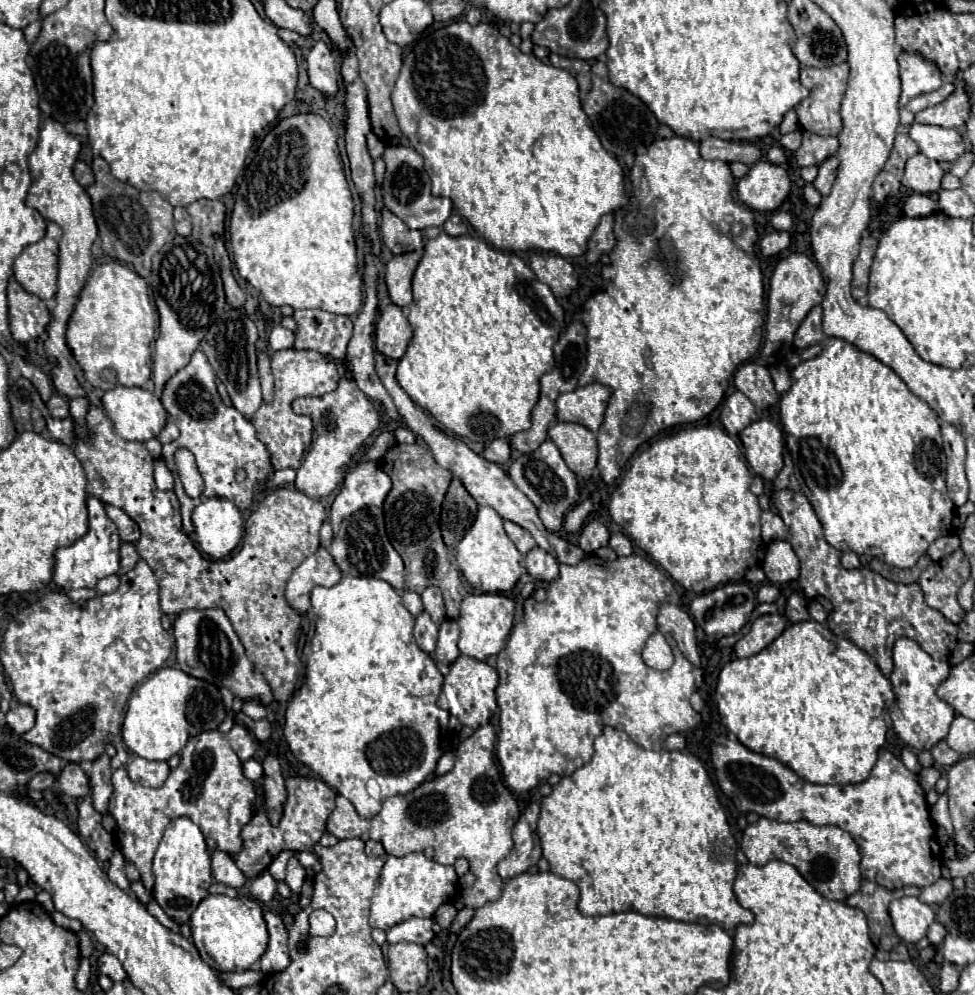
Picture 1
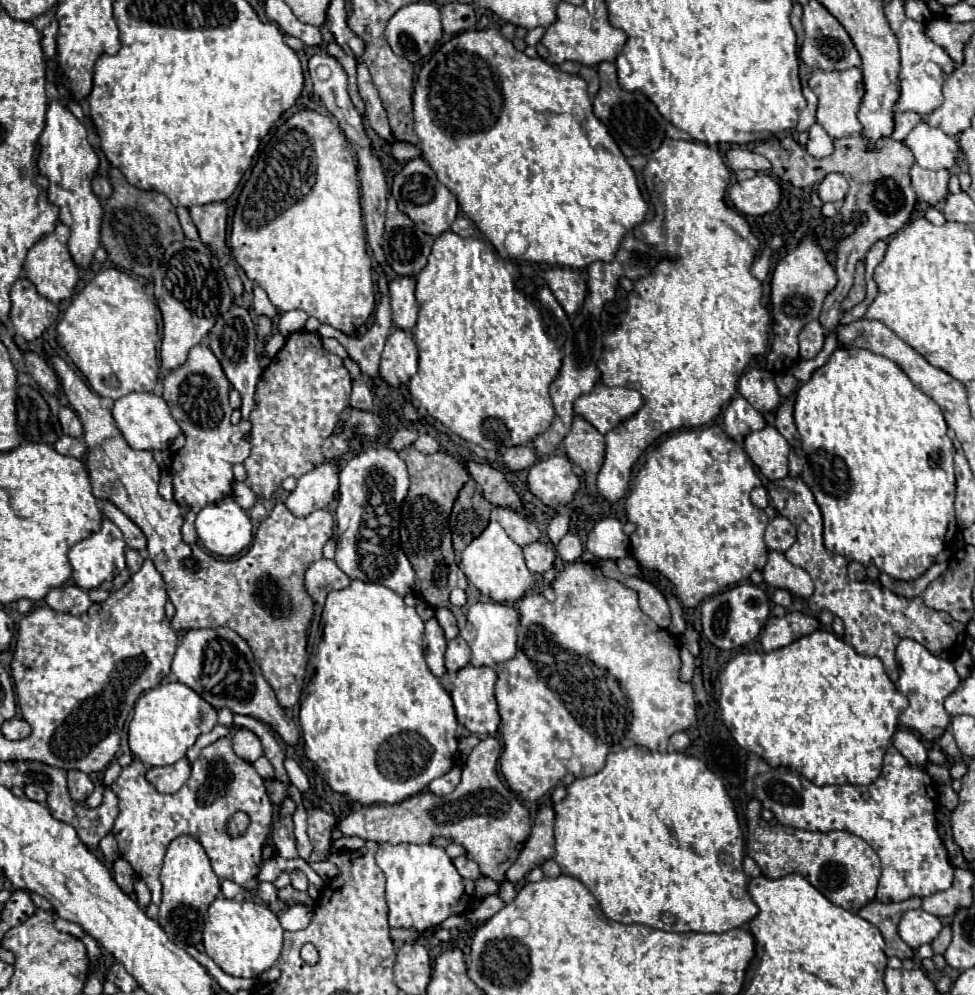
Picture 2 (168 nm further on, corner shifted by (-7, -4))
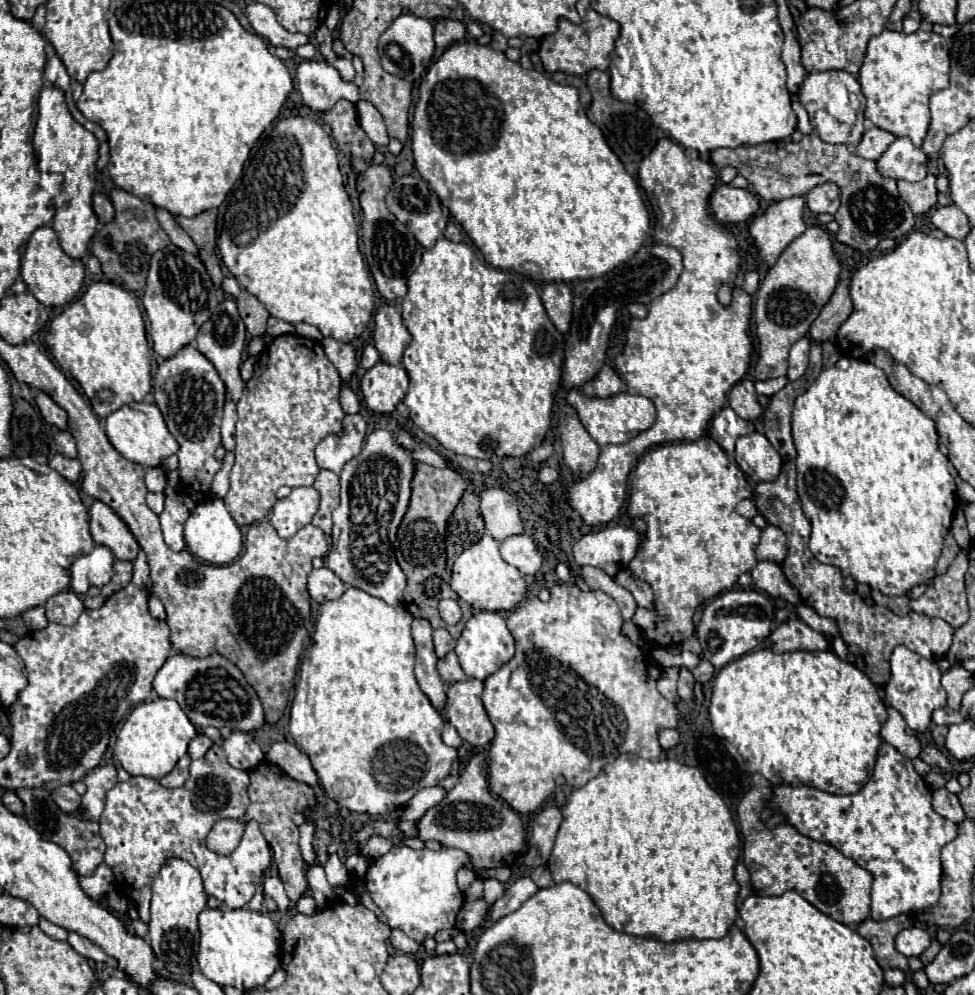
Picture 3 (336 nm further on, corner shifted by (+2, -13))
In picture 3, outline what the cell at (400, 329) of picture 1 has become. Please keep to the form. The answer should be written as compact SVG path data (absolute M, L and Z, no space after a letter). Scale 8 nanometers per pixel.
M380 360L364 374L360 388L370 410L388 414L404 398L408 388L408 374L402 366Z

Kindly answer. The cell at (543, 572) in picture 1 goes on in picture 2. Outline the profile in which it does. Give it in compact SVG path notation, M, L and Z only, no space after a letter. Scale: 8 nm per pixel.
M533 541L533 543L525 545L523 555L525 555L525 563L527 563L529 571L533 571L533 573L549 571L553 561L555 561L553 545L551 543L541 543L541 541Z

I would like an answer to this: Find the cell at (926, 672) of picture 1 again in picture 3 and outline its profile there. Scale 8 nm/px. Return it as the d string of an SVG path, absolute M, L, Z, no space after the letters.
M896 646L890 658L890 668L892 668L892 676L884 688L886 690L884 702L902 714L910 730L926 732L932 722L932 712L936 708L946 706L946 692L940 684L942 672L938 664L922 658L920 654L914 654L906 646Z

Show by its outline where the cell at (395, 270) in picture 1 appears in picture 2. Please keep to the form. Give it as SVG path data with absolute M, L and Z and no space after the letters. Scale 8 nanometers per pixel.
M397 277L389 283L389 303L393 313L393 325L409 331L417 325L417 301L415 301L415 279Z

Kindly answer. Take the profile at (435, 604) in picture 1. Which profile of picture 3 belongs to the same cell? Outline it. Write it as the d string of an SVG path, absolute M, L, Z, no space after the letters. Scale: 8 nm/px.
M444 628L434 630L434 648L436 648L438 658L444 658L450 650L454 650L454 646L456 646L456 640L448 634L448 630Z

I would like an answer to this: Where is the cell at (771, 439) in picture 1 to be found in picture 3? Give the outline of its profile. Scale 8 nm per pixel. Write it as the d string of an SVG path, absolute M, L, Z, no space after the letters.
M760 432L740 436L738 442L736 442L734 458L736 458L738 466L754 482L774 480L774 478L778 478L780 468L782 468L782 458L772 448L768 438Z

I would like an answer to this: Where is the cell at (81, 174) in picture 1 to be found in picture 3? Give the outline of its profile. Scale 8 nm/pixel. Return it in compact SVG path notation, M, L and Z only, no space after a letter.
M94 194L92 208L94 208L100 222L110 222L114 218L114 206L106 194Z

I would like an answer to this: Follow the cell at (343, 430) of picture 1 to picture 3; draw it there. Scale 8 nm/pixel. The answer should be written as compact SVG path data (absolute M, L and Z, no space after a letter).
M312 486L292 488L290 496L276 502L272 508L270 522L280 534L280 538L294 536L302 526L312 522L312 516L318 510L318 490Z

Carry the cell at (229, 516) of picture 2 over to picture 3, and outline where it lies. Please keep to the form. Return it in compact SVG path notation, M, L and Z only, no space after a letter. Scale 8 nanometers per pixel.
M208 498L194 508L184 526L184 538L188 550L210 564L230 564L242 550L242 532L220 498Z

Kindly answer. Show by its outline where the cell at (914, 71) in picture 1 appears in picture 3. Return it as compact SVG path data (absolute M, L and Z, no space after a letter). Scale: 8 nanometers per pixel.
M884 28L878 36L870 38L866 58L860 68L860 86L866 96L866 116L872 120L874 126L894 132L896 136L908 136L916 146L920 146L930 124L928 98L930 94L948 86L948 72L950 72L950 58L948 58L948 46L942 36L934 32L904 34Z

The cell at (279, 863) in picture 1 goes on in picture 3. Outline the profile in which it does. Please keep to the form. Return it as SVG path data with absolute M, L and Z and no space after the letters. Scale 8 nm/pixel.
M266 878L264 884L262 884L262 890L264 890L266 896L270 896L270 898L276 900L278 910L286 910L288 908L290 900L288 900L288 896L284 892L284 886L282 886L280 878Z

